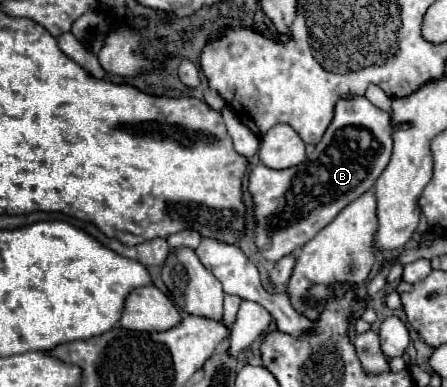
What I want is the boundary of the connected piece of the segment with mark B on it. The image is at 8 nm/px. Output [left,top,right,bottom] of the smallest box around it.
[248,95,392,261]

